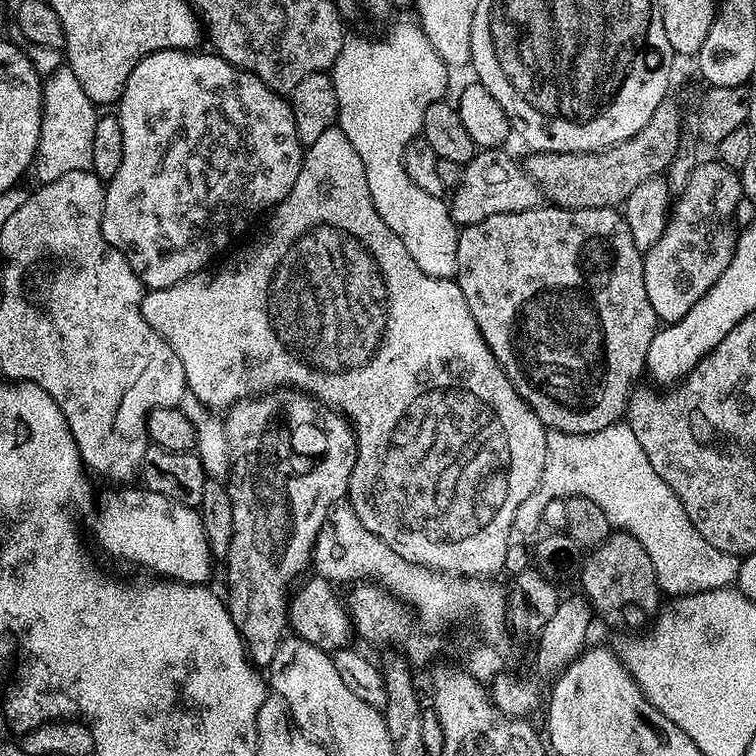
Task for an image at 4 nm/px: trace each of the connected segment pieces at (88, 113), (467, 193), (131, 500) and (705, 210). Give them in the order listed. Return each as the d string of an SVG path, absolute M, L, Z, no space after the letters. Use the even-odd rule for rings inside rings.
M60 66L53 70L43 81L42 94L42 130L36 147L34 173L40 184L49 184L62 174L71 174L74 170L89 170L92 167L90 157L94 155L90 146L94 146L94 126L98 119L97 105L86 98L74 70Z
M486 148L477 151L476 156L469 164L463 165L463 172L456 187L451 189L450 211L457 225L463 226L482 222L482 218L490 218L494 214L510 214L537 207L541 203L542 193L540 188L528 177L528 171L523 168L512 156L507 156L507 151L499 148Z
M120 486L108 492L95 505L96 521L92 532L104 552L121 556L132 564L166 580L180 580L184 584L209 583L212 576L212 551L202 530L199 511L187 508L162 494L154 494L140 486Z
M717 160L696 167L690 174L661 238L645 251L643 277L657 321L676 324L726 270L738 235L733 218L743 201L740 175Z

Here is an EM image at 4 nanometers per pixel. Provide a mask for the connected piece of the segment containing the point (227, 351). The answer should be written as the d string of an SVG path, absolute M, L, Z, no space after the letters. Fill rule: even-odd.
M339 126L325 130L314 143L304 148L304 161L294 187L280 204L271 209L268 218L264 233L249 248L238 249L232 256L232 264L201 270L169 288L145 291L140 307L142 318L146 318L150 327L172 347L174 354L178 354L178 362L182 362L182 370L186 374L187 391L213 410L227 410L237 400L256 398L283 389L280 388L283 384L289 384L292 387L289 389L311 394L320 403L335 408L352 425L356 434L356 461L350 474L346 500L352 505L354 514L358 514L358 522L362 522L370 534L386 542L394 554L402 554L406 562L431 568L433 572L457 578L488 578L484 576L503 573L507 548L514 536L518 506L534 494L544 473L548 432L544 423L529 410L518 390L514 390L490 346L486 346L455 279L437 280L435 276L426 275L418 262L414 262L414 258L404 251L402 238L398 238L398 234L382 222L374 210L370 186L366 186L366 166L362 166L358 150L354 150L350 138L342 134ZM456 395L481 400L484 412L456 412L456 400L452 397Z

